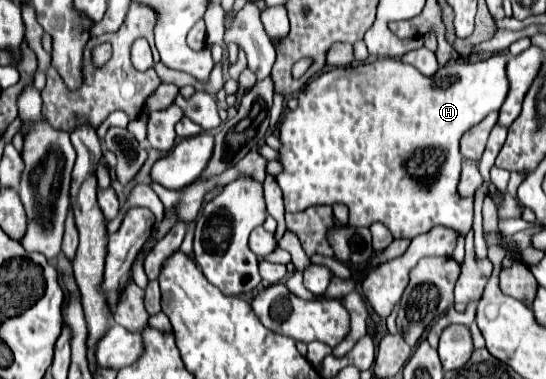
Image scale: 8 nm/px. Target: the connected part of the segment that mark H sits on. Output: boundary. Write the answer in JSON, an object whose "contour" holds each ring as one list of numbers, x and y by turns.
{"contour":[[494,54,488,60,478,60,478,62,454,62,454,64,450,62,446,68,440,68,432,78,426,78,414,66,402,64,400,60,394,60,394,58,384,58,384,60,376,60,372,64,360,64,354,68,334,68,334,70,324,72,318,78,314,78,300,92,298,108,288,112,288,116,280,124,280,140,282,140,280,162,284,164,284,172,278,174,276,180,284,194,286,212,300,212,300,210,304,210,308,206,316,206,316,204,332,206,336,202,342,202,350,208,350,220,348,220,350,226,370,226,372,222,382,222,384,226,388,226,388,230,394,234,394,238,416,238,418,234,426,234,434,226,448,226,462,234,458,238,458,246,454,250,454,260,462,262,464,260,464,236,472,228,474,198,460,198,456,192,456,184,460,178,460,166,462,166,460,140,462,140,464,132,468,132,472,126,482,122,492,110,500,110,500,106,506,100,508,90,510,90,510,82,506,76,506,64,508,64,508,58,504,54]]}

